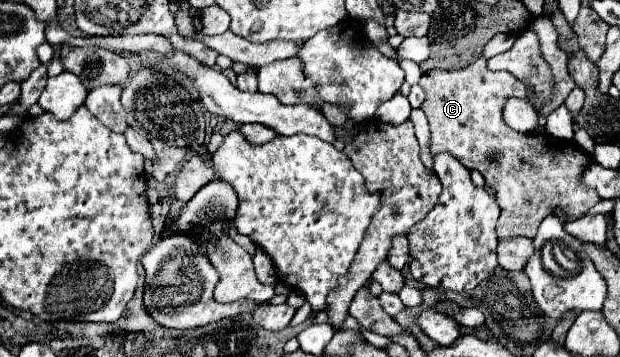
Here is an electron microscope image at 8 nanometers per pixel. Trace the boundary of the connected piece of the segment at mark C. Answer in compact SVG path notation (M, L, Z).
M478 58L476 62L468 64L462 70L430 70L420 78L420 86L426 92L426 100L422 104L422 110L430 122L430 150L432 154L438 152L450 152L456 160L460 160L468 170L478 170L486 184L494 188L496 202L500 206L500 218L496 224L498 238L510 238L510 236L526 236L534 238L540 222L552 214L554 206L560 206L570 218L582 216L586 210L590 210L600 196L586 188L580 180L584 168L590 164L590 154L586 154L578 144L570 140L558 140L548 134L520 134L512 128L508 128L502 120L502 106L506 98L518 96L526 98L528 88L516 80L508 72L492 72L486 68L486 60Z

